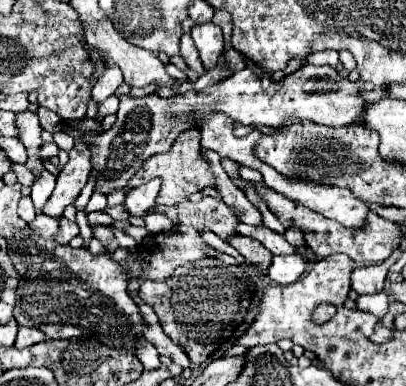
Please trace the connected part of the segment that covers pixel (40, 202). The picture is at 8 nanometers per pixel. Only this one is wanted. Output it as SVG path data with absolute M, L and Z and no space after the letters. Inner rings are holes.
M41 172L41 176L37 176L37 182L31 188L31 200L35 204L35 212L37 214L43 214L45 200L49 200L49 194L53 192L55 180L57 178L53 174L49 174L49 172Z

